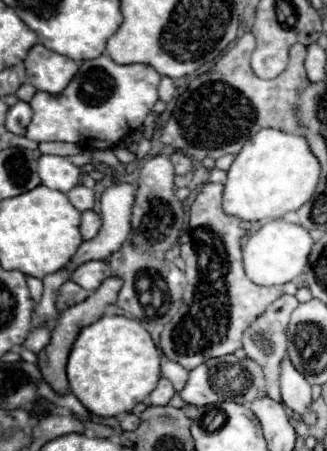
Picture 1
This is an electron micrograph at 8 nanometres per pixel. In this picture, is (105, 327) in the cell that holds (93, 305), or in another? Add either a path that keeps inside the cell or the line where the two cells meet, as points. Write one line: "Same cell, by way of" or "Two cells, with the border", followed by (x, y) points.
Two cells, with the border (69, 391), (67, 363), (72, 346), (76, 338), (78, 338), (80, 330), (90, 326), (90, 324), (94, 324), (94, 322), (103, 318), (107, 313)

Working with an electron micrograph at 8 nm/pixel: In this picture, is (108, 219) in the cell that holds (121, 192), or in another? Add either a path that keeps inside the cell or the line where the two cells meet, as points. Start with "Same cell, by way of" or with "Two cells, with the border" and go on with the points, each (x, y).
Same cell, by way of (117, 206)

